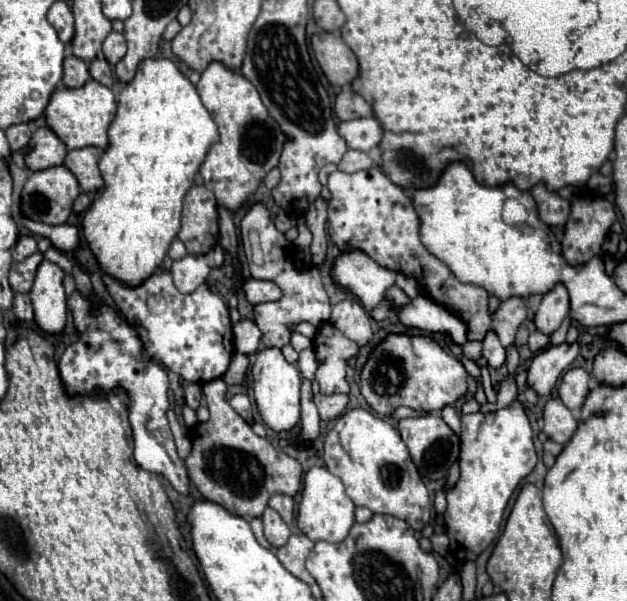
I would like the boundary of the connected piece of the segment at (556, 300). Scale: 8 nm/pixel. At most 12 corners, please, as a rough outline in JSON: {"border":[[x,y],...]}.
{"border":[[563,284],[547,292],[535,312],[535,326],[553,334],[569,314]]}

